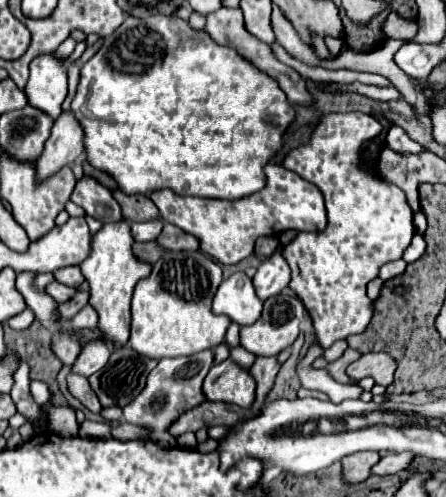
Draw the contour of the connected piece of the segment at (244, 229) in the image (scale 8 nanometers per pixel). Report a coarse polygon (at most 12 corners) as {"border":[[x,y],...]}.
{"border":[[281,164],[241,200],[151,192],[165,222],[223,264],[259,236],[323,232],[317,186]]}

